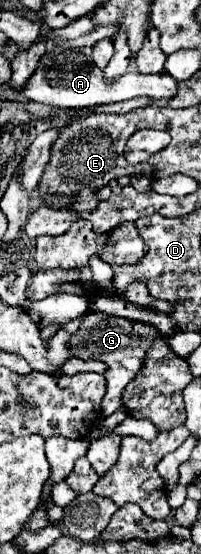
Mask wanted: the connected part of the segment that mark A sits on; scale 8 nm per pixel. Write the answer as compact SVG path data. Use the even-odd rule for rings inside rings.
M96 29L94 33L88 33L80 39L74 41L60 41L52 45L52 51L44 53L38 71L30 75L26 81L26 87L22 87L20 95L24 95L30 101L36 103L46 103L58 109L66 107L94 107L102 103L116 103L116 101L126 101L132 97L152 97L152 99L172 99L176 95L176 79L170 75L142 75L138 71L126 73L124 77L118 79L104 79L102 71L94 67L92 63L92 45L100 39L100 31Z

